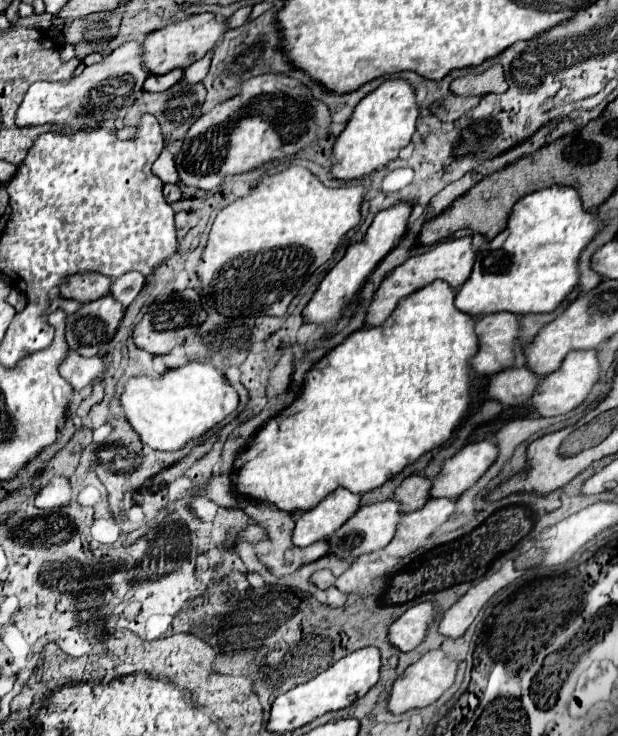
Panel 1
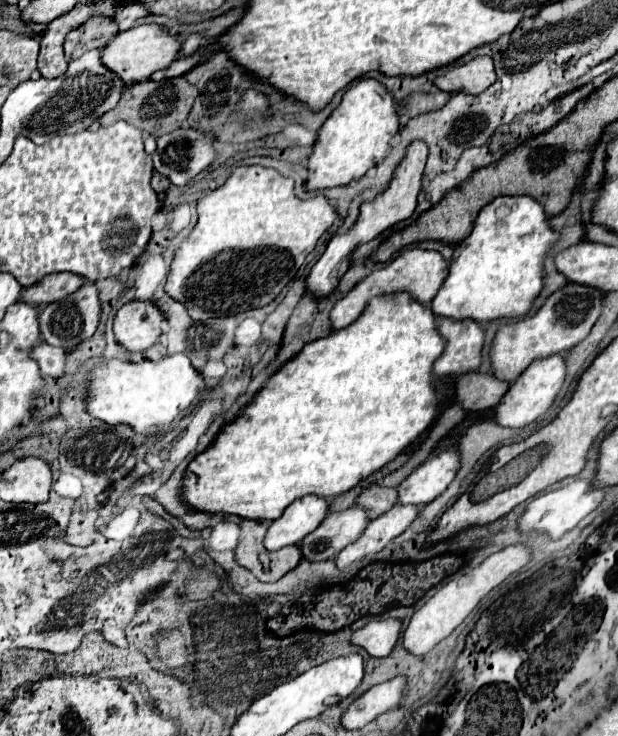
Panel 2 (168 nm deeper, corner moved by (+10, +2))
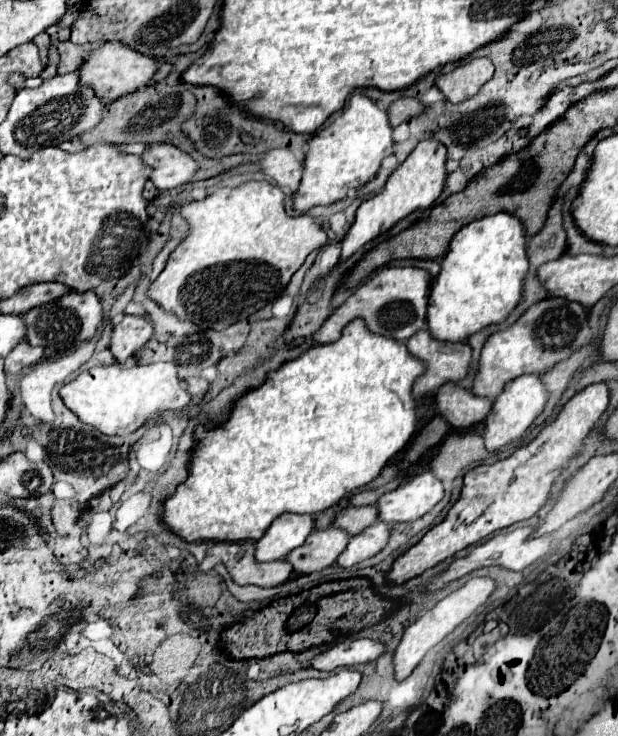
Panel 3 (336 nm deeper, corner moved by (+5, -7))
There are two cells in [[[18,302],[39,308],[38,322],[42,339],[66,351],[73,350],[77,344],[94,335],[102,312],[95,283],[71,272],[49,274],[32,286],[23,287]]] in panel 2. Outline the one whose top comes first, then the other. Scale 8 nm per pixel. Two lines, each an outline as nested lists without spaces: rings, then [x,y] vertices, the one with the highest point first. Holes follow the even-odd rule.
[[[71,272],[49,274],[32,286],[23,287],[18,302],[40,308],[73,294],[84,282],[85,279]]]
[[[84,282],[79,290],[73,294],[39,308],[38,322],[42,339],[51,346],[57,346],[66,351],[73,350],[77,344],[88,340],[96,332],[95,330],[99,325],[99,315],[102,312],[101,306],[100,295],[95,283]]]

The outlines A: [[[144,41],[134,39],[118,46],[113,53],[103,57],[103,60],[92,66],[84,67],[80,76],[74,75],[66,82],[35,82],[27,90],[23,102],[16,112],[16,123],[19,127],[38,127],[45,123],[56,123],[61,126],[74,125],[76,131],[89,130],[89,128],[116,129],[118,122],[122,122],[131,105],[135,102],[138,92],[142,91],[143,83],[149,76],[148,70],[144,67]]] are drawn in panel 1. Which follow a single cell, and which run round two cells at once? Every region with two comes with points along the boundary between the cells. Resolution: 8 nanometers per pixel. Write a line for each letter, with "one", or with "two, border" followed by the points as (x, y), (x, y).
A: one

